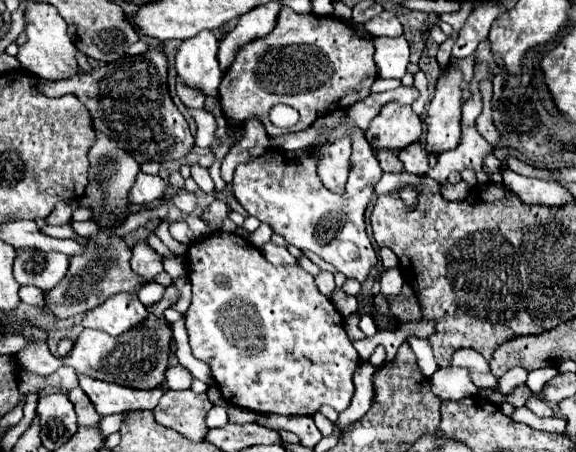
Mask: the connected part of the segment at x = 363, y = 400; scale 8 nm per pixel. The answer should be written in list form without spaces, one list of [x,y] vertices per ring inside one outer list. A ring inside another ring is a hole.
[[[362,361],[360,367],[356,369],[356,373],[354,373],[355,392],[351,404],[346,410],[339,413],[337,420],[340,436],[352,421],[358,421],[370,409],[372,397],[374,397],[374,389],[372,389],[372,373],[374,371],[376,369],[368,361]]]

